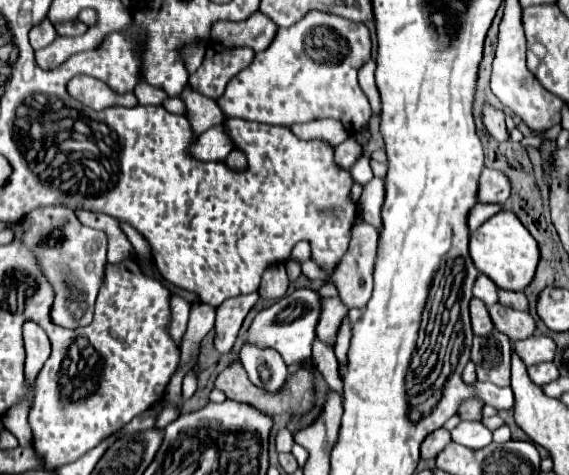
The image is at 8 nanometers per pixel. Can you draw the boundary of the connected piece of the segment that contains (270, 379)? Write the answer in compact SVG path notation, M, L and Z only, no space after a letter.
M243 345L241 361L253 385L271 393L281 389L281 383L287 377L287 367L283 365L281 357L273 353L273 349L249 349L249 345Z

